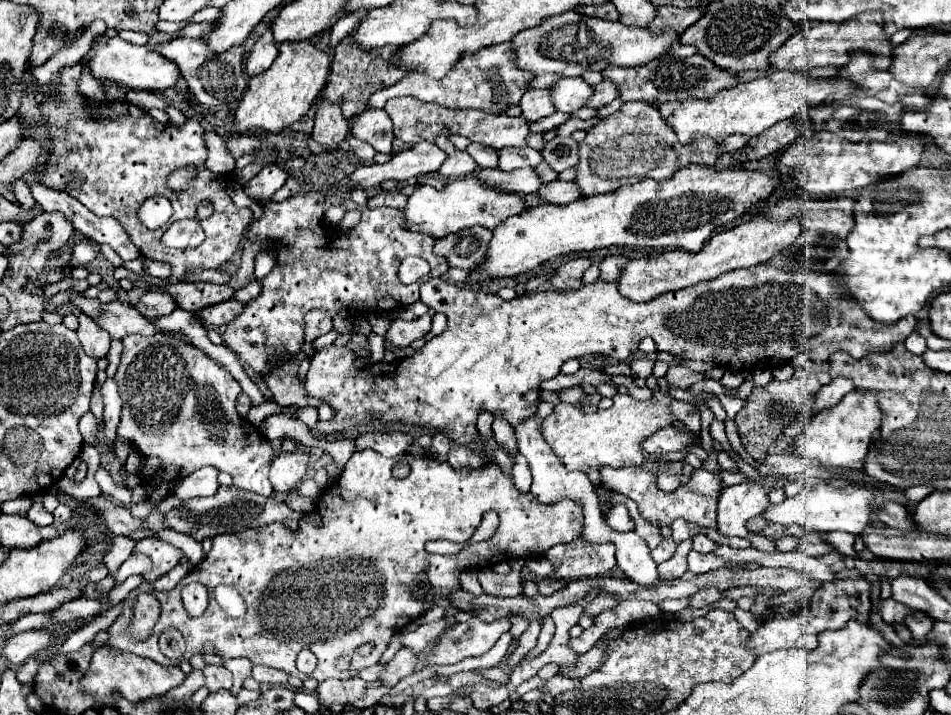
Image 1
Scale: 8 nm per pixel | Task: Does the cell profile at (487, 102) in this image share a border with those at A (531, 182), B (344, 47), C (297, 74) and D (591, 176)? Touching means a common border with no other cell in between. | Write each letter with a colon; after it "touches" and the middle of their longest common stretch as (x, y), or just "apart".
A: apart
B: touches (381, 89)
C: apart
D: apart

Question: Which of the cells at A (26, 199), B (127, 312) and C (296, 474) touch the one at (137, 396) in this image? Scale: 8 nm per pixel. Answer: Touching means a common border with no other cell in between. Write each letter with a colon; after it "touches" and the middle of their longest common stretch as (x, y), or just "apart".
A: apart
B: touches (155, 334)
C: touches (268, 474)

